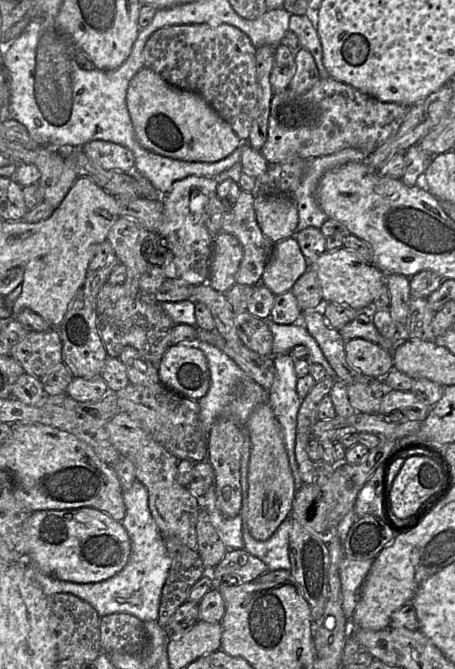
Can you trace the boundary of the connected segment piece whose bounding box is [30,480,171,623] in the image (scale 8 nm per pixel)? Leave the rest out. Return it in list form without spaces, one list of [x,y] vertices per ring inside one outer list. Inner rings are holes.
[[[135,480],[129,489],[123,491],[123,501],[126,513],[120,522],[129,536],[131,553],[126,565],[114,576],[99,582],[74,583],[46,575],[31,562],[30,564],[33,567],[33,579],[45,595],[69,593],[88,603],[101,618],[114,613],[126,613],[145,623],[158,618],[161,590],[168,576],[171,560],[150,514],[146,487]]]

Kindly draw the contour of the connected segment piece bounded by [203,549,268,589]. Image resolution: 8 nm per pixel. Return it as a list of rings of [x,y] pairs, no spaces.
[[[227,549],[214,568],[205,568],[205,576],[213,581],[213,589],[219,585],[236,585],[257,580],[268,572],[268,567],[244,549]]]

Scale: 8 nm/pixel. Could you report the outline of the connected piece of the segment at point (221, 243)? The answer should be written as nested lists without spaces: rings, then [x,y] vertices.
[[[221,231],[214,238],[209,266],[208,283],[221,293],[226,293],[234,284],[243,258],[243,247],[232,234]]]

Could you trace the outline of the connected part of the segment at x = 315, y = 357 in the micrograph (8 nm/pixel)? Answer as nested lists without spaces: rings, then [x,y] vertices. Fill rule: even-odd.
[[[270,317],[263,320],[266,321],[273,335],[272,357],[289,353],[296,345],[304,345],[308,349],[308,362],[322,365],[327,375],[336,378],[334,370],[325,358],[317,341],[303,324],[300,322],[288,325],[277,324]]]

